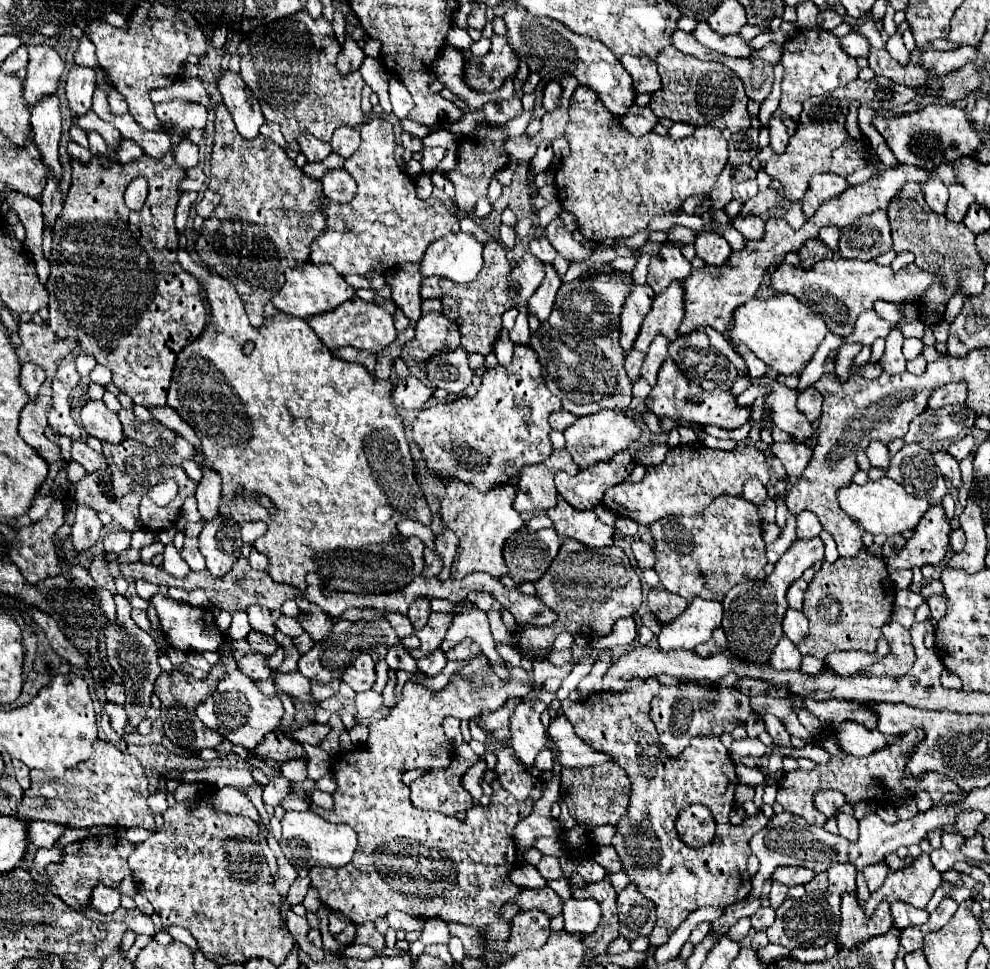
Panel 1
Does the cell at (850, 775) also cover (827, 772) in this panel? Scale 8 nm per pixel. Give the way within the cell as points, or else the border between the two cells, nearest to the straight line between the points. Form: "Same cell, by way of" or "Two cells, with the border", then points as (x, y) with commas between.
Same cell, by way of (835, 783)

